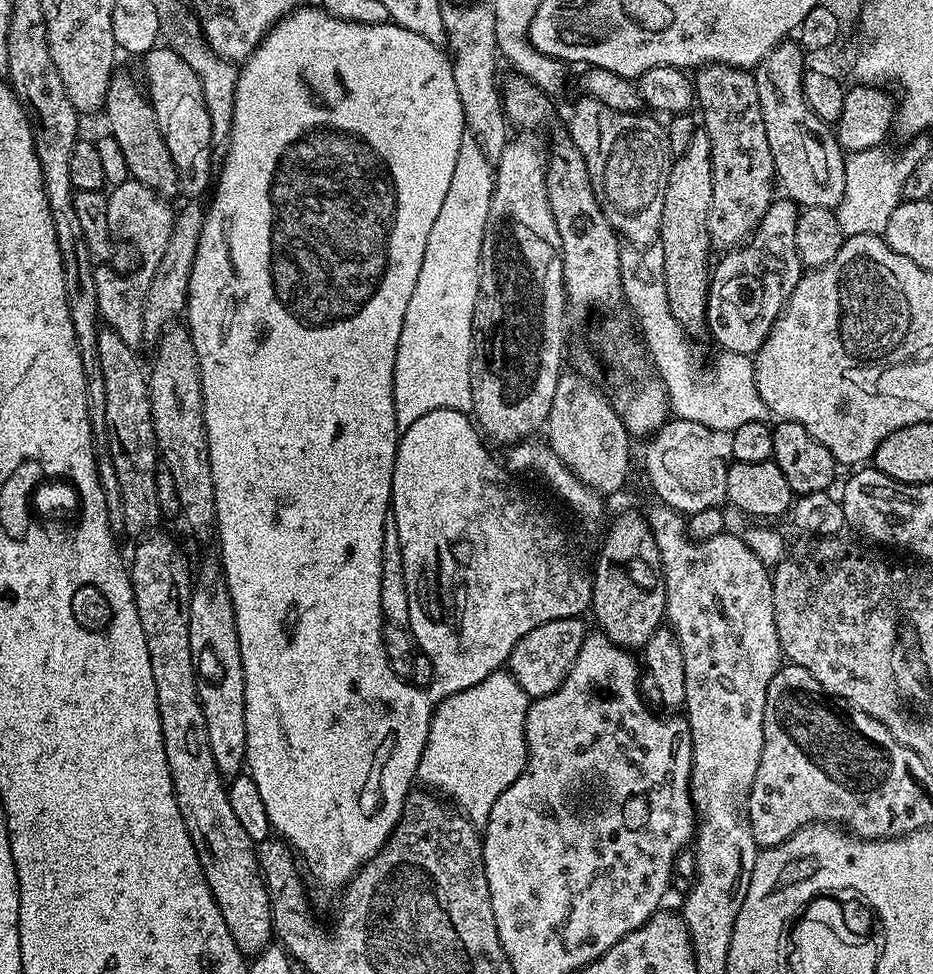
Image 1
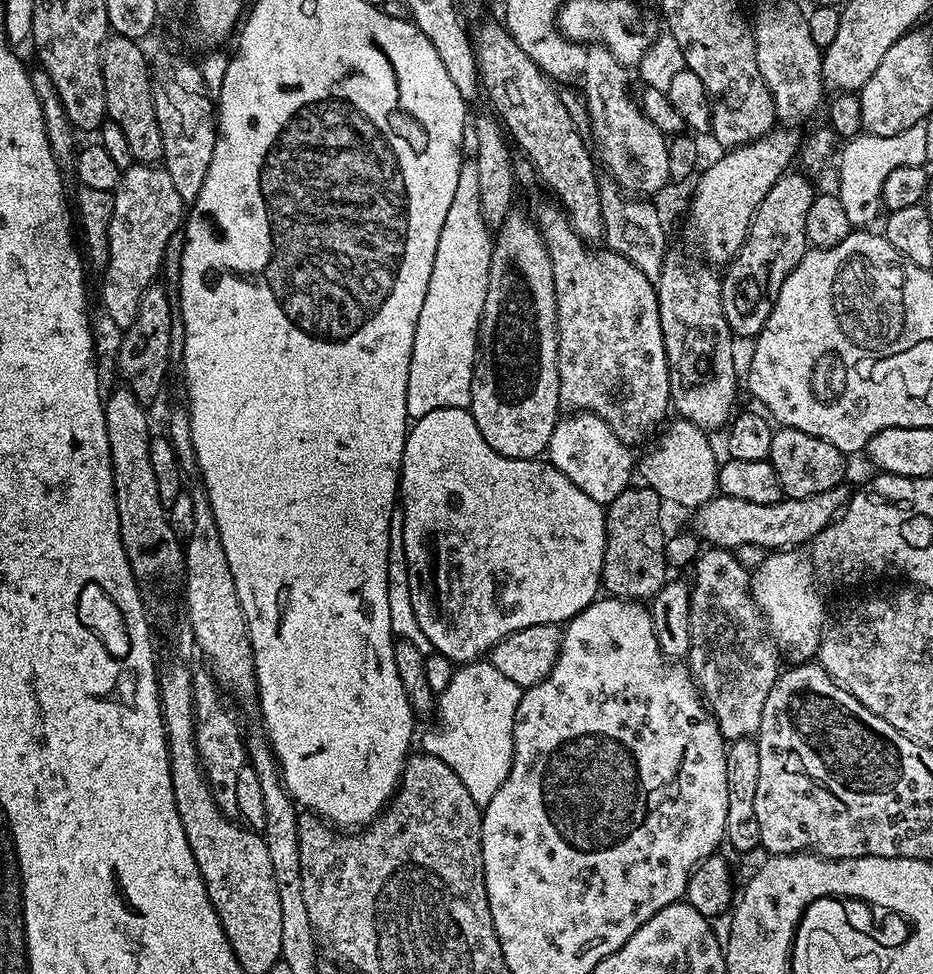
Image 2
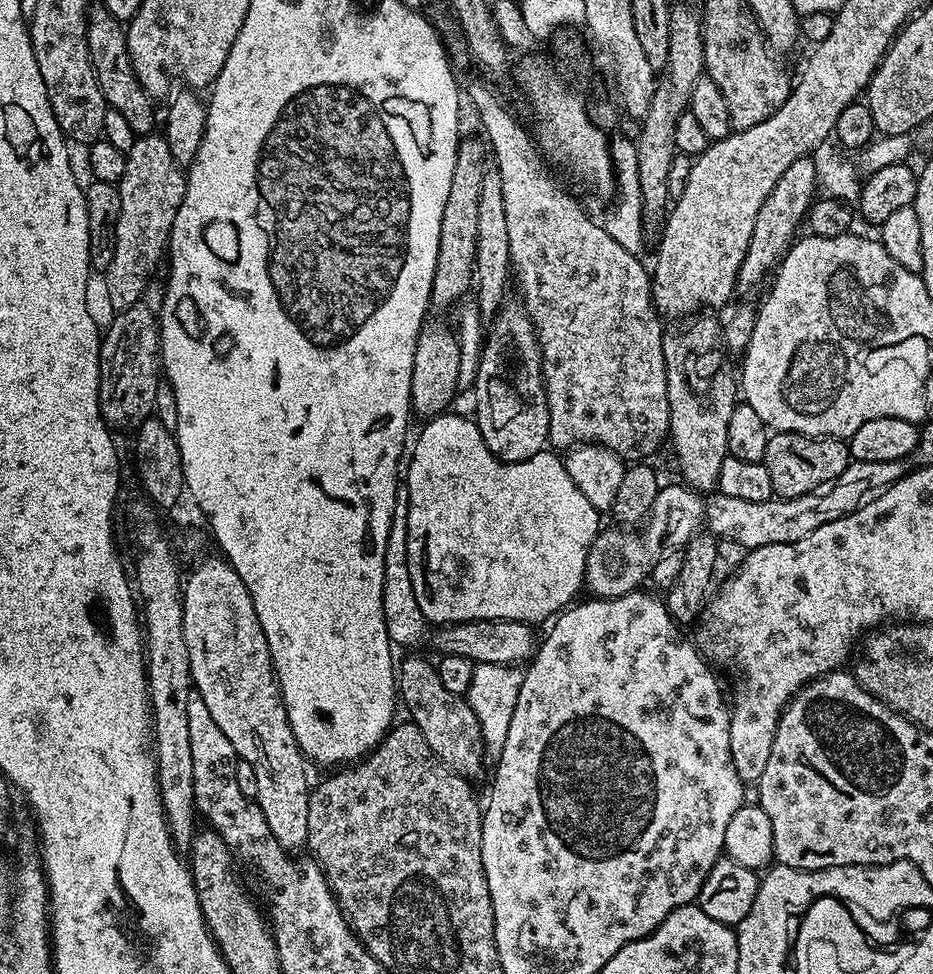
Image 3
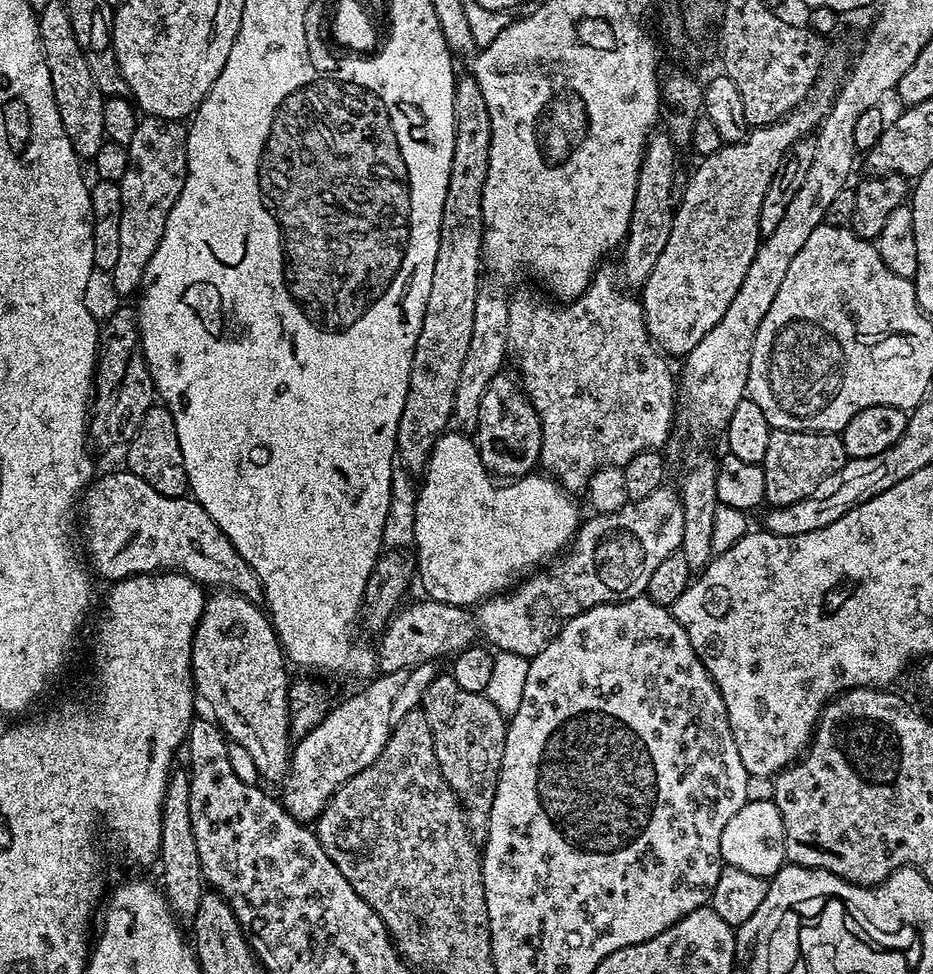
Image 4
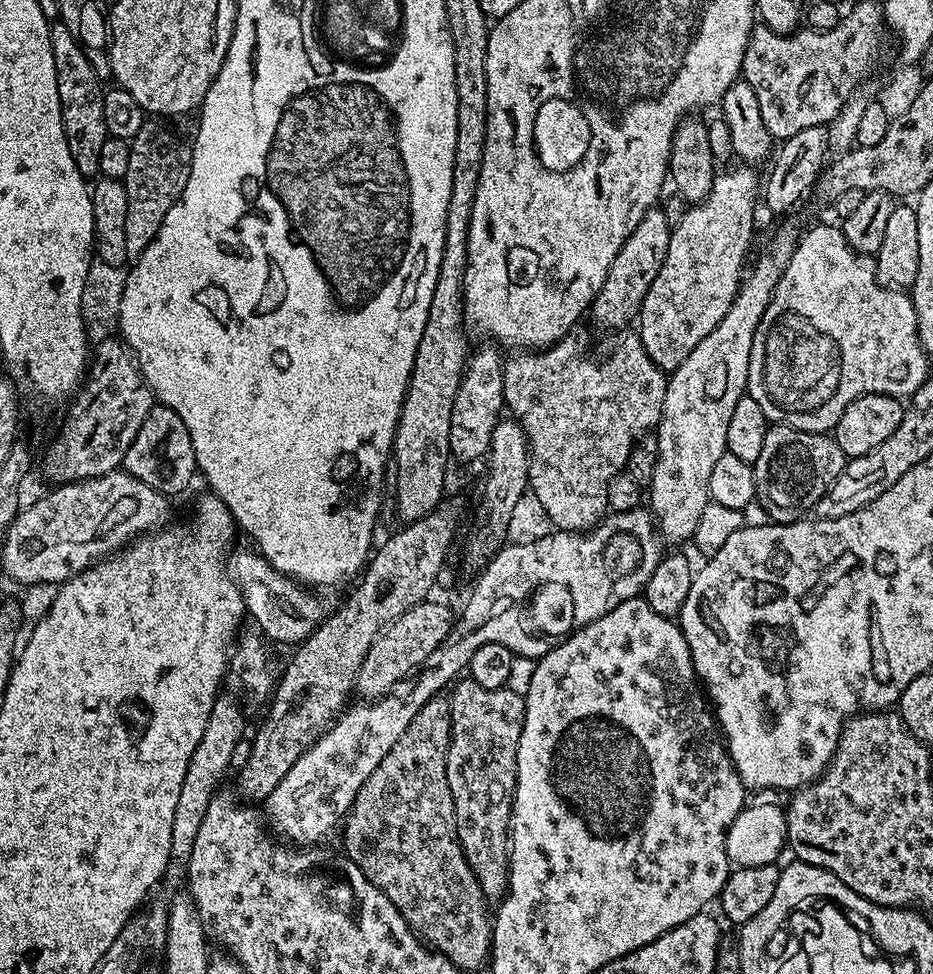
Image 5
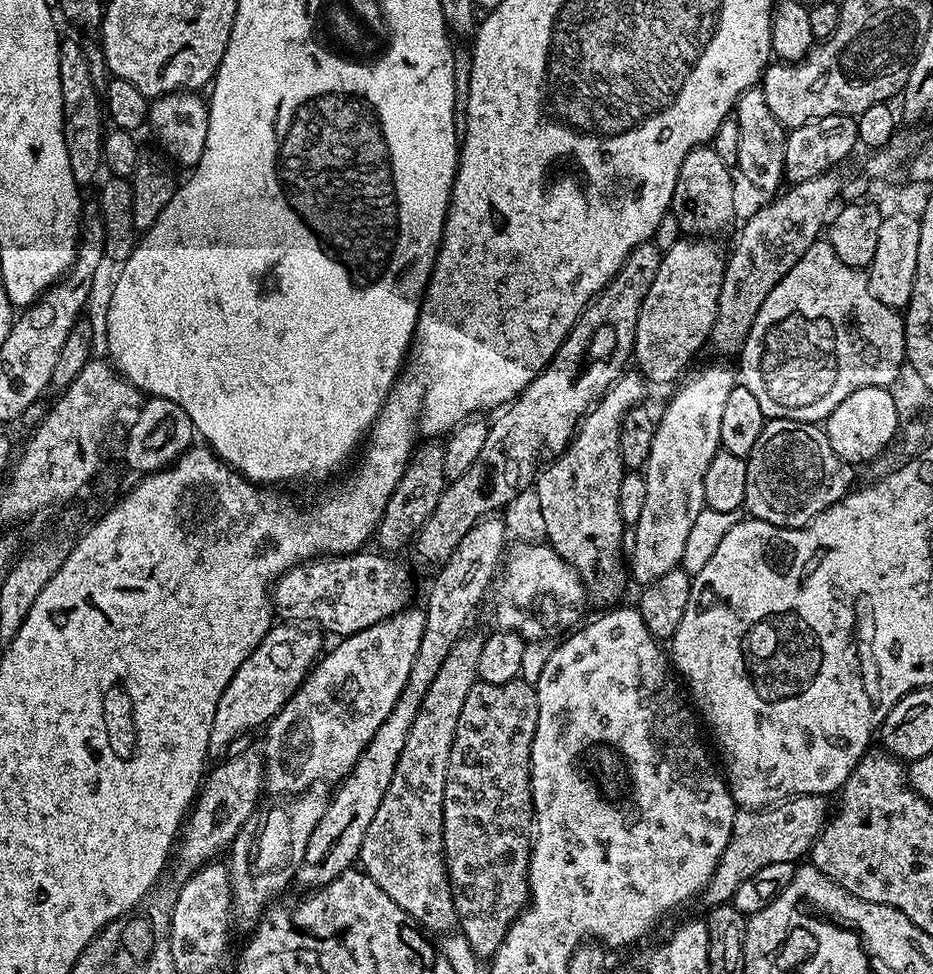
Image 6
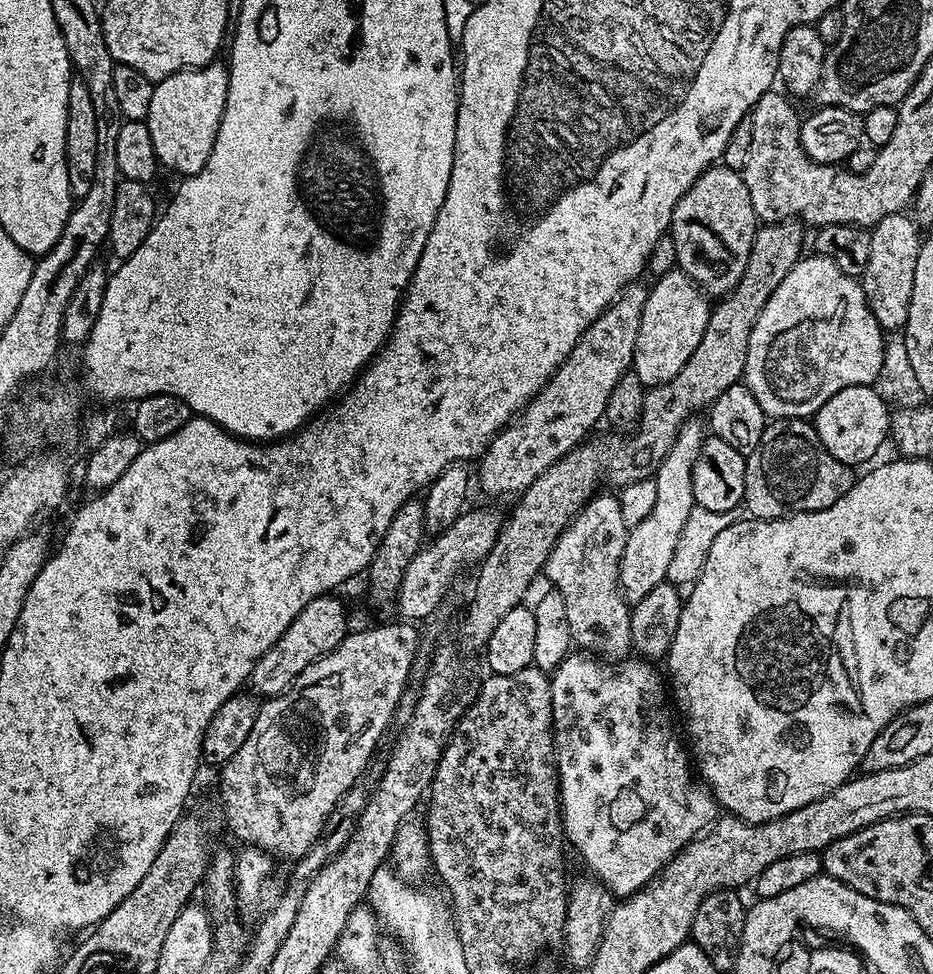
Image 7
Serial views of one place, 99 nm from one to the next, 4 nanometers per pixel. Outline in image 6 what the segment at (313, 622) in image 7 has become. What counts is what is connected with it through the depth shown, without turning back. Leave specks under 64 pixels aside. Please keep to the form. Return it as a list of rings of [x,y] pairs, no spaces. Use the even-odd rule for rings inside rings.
[[[296,622],[277,623],[266,634],[266,638],[262,638],[250,658],[238,666],[234,678],[230,678],[226,690],[222,690],[218,698],[218,710],[214,710],[214,726],[210,726],[208,743],[209,757],[223,757],[229,751],[232,741],[239,736],[251,733],[251,728],[263,729],[300,689],[321,655],[321,633],[311,632],[308,628],[311,627]]]

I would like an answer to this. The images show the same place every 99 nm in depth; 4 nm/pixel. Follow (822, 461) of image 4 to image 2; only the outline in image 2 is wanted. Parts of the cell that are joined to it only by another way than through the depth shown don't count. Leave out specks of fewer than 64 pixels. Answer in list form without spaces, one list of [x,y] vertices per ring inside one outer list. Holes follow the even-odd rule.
[[[777,427],[772,433],[768,459],[771,460],[778,474],[778,482],[782,486],[785,497],[790,500],[810,498],[814,494],[822,494],[845,483],[845,453],[839,452],[830,442],[814,434],[806,434],[802,430]]]

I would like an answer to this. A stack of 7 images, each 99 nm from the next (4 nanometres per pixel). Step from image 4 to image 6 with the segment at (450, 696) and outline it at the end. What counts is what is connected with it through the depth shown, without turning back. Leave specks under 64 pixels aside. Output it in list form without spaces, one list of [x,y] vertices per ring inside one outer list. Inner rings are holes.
[[[523,678],[510,682],[491,684],[480,680],[466,694],[466,702],[462,702],[462,714],[458,718],[458,726],[454,734],[454,742],[450,750],[450,762],[446,770],[446,790],[444,791],[444,864],[448,867],[448,881],[452,884],[452,897],[456,907],[456,919],[459,931],[470,942],[476,956],[491,958],[496,955],[500,943],[506,938],[508,928],[517,916],[528,907],[528,863],[532,853],[530,829],[534,824],[532,814],[532,763],[530,750],[534,742],[534,730],[538,722],[538,698],[535,687]]]

